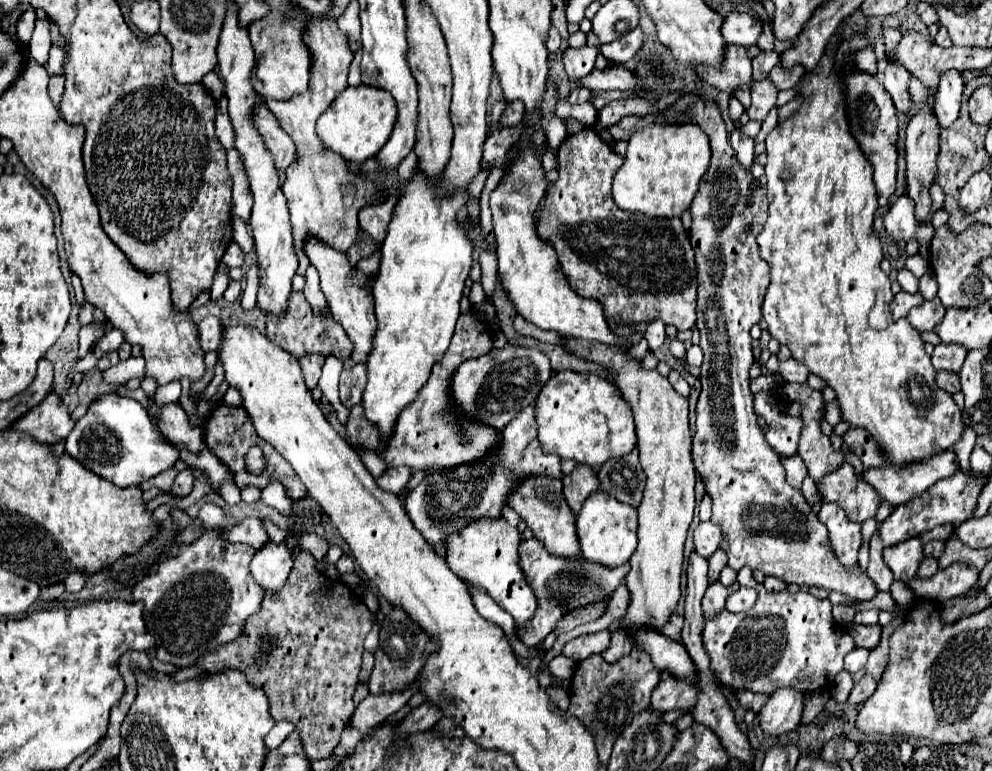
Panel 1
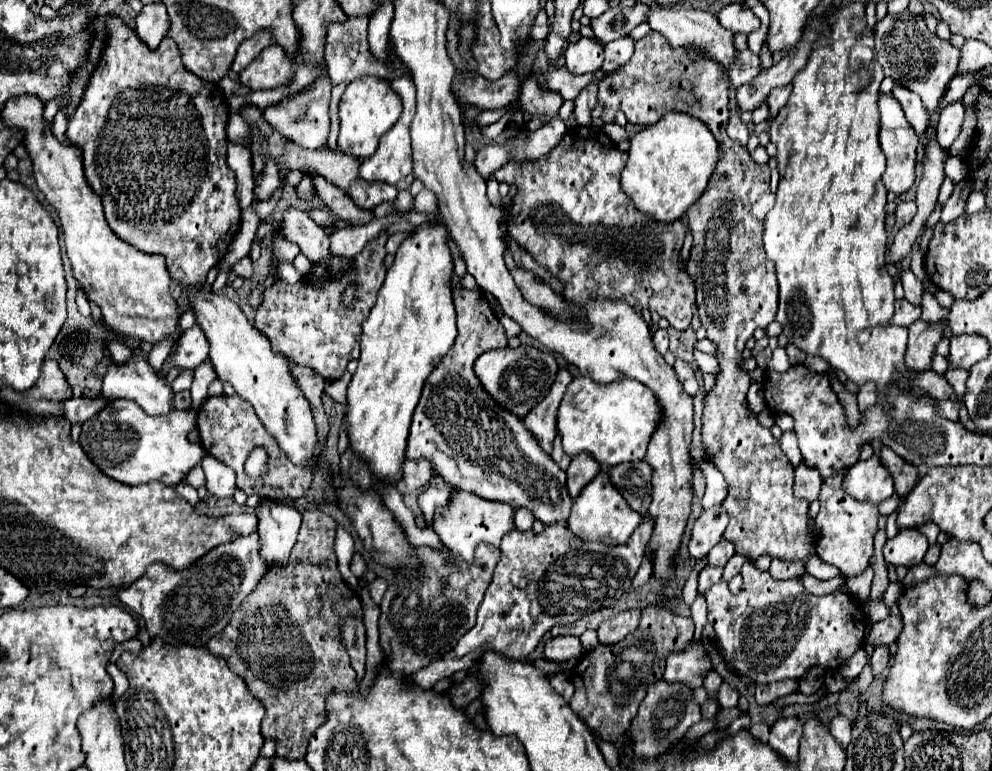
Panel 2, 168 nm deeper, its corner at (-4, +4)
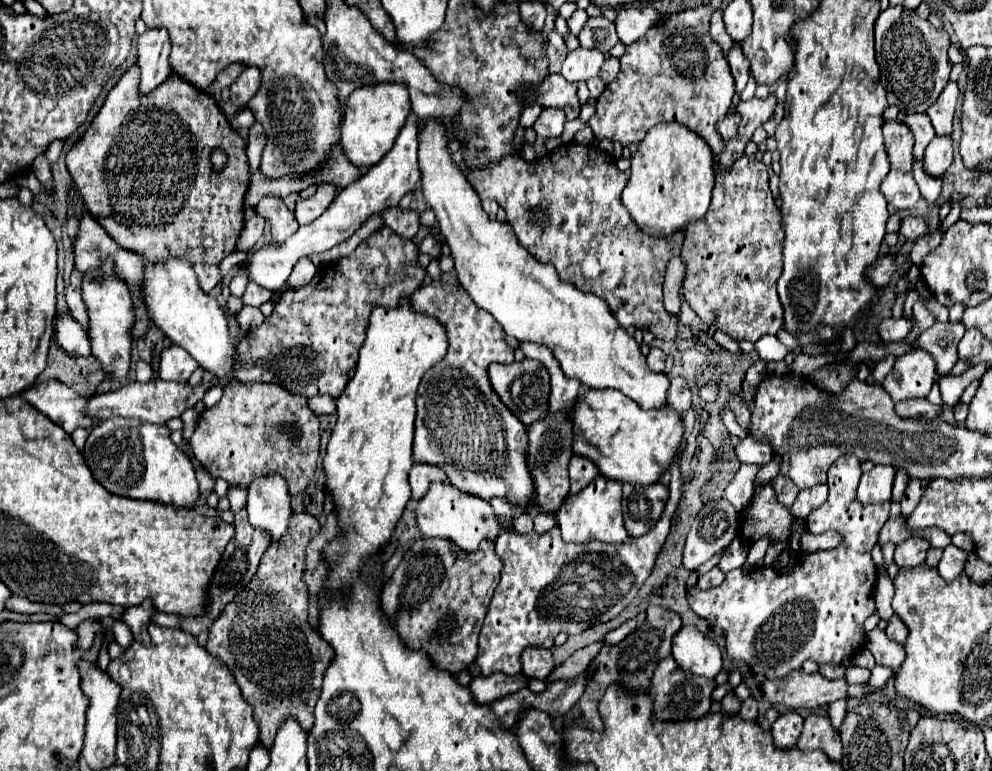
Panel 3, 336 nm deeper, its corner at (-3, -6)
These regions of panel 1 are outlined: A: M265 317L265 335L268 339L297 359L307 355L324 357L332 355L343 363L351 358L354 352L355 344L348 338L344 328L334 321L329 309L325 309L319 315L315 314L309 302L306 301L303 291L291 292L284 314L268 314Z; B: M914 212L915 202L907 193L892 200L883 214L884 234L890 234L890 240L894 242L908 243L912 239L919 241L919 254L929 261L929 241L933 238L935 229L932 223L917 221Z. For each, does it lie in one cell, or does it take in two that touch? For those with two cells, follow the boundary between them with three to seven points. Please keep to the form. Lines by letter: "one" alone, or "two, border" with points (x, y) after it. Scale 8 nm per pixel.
A: one
B: one

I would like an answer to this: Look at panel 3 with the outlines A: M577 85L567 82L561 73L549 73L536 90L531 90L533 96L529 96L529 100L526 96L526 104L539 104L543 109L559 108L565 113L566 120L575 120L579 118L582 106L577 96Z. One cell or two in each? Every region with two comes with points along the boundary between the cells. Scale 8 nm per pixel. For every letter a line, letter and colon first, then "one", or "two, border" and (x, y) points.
A: one

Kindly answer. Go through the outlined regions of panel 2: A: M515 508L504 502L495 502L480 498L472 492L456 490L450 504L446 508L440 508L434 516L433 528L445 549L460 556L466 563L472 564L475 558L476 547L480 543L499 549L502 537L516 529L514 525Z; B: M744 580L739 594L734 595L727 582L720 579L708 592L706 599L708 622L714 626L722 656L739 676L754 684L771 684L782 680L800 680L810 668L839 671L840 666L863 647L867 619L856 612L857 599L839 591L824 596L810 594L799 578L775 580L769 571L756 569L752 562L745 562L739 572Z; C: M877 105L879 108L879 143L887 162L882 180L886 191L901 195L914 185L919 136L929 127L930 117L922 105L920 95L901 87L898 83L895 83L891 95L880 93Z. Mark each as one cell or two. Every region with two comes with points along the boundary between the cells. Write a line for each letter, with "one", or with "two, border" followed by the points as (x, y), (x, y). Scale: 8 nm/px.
A: one
B: one
C: two, border (891, 94), (899, 103), (908, 123), (918, 136)

